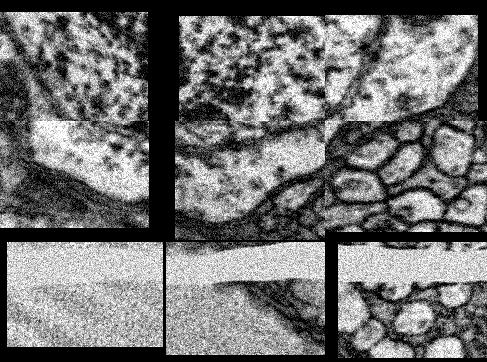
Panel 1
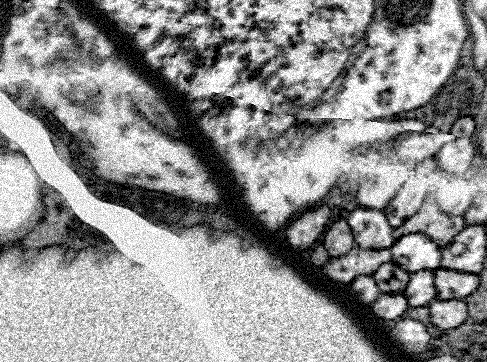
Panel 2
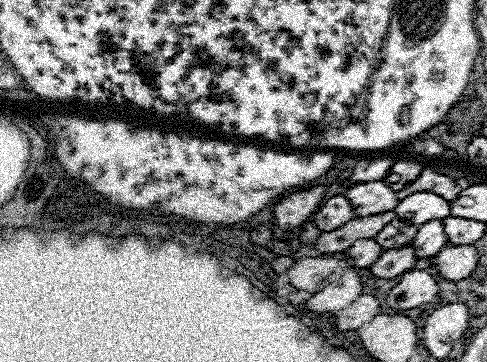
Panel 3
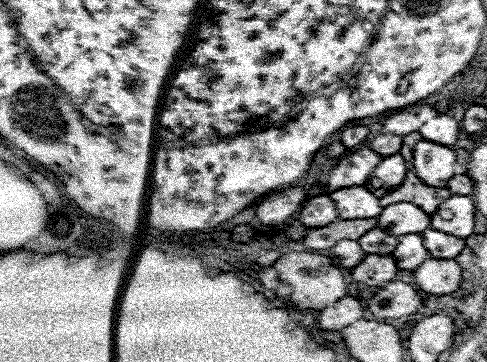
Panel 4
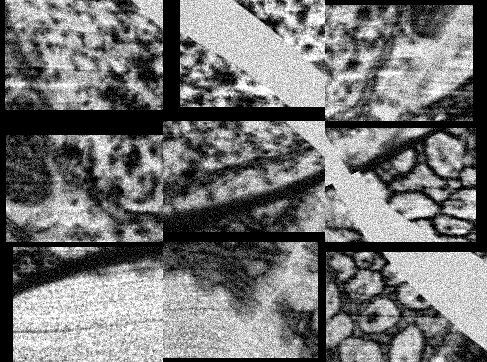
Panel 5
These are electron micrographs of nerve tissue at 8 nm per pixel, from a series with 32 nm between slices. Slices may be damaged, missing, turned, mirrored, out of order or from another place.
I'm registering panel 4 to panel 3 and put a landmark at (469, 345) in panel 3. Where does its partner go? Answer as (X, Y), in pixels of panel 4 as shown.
(458, 358)

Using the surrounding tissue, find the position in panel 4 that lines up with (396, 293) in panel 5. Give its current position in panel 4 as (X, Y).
(411, 277)

